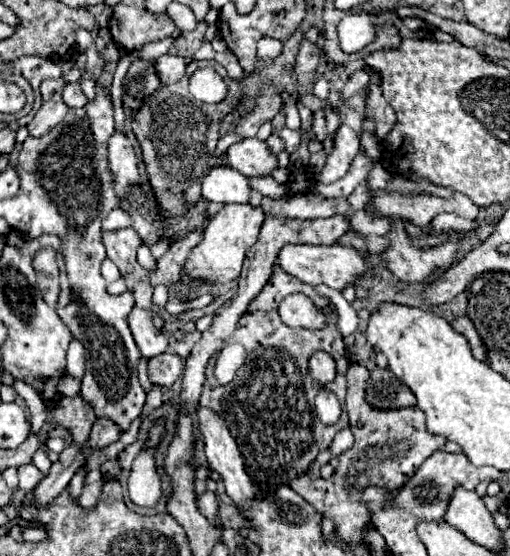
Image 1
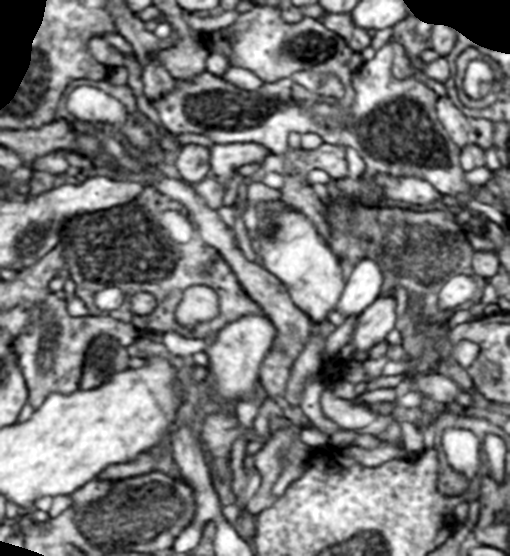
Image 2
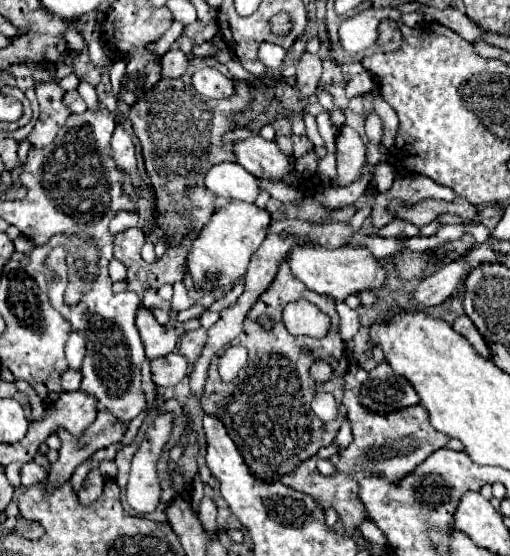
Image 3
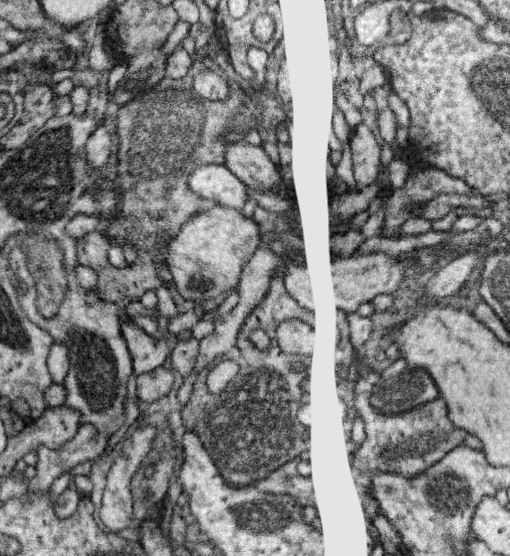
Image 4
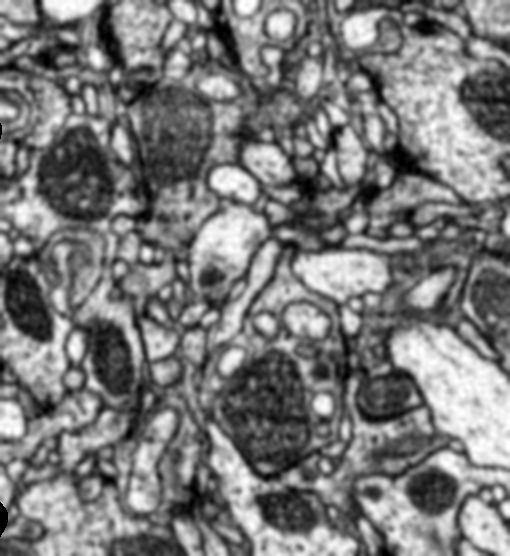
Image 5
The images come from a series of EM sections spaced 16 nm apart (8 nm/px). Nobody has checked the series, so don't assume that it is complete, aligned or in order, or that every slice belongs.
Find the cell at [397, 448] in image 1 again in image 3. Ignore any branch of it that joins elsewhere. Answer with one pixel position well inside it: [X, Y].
[390, 446]

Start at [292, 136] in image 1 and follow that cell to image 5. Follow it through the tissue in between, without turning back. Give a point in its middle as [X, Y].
[303, 148]

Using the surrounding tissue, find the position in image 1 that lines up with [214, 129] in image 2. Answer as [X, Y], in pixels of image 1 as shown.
[129, 363]

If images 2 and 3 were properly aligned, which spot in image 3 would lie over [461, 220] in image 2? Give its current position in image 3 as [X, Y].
[134, 100]

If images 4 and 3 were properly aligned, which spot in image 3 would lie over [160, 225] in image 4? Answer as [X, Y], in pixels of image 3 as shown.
[186, 224]

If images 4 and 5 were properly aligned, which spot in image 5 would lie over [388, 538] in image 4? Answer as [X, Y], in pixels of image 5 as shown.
[372, 541]

